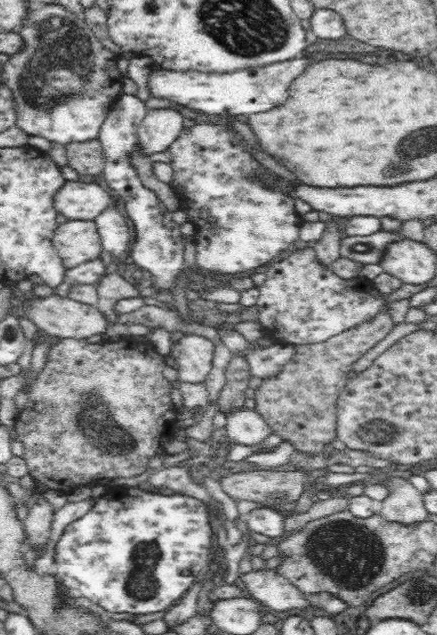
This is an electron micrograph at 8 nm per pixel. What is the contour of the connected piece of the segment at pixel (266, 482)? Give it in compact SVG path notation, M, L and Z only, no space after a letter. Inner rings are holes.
M256 469L232 471L219 482L224 492L235 501L245 499L277 506L300 501L303 476L310 478L311 474L301 474L300 470L272 472L271 469Z

